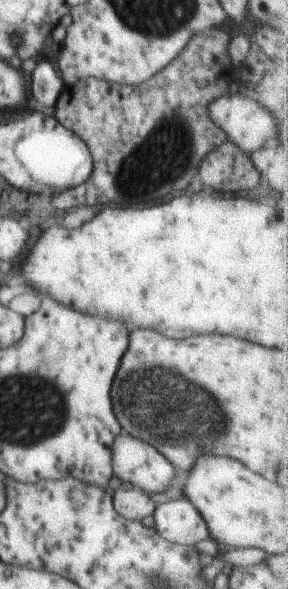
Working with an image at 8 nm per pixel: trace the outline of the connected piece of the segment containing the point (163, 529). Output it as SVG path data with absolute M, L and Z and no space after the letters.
M187 498L157 504L153 515L154 529L169 542L194 546L210 537L201 513Z

